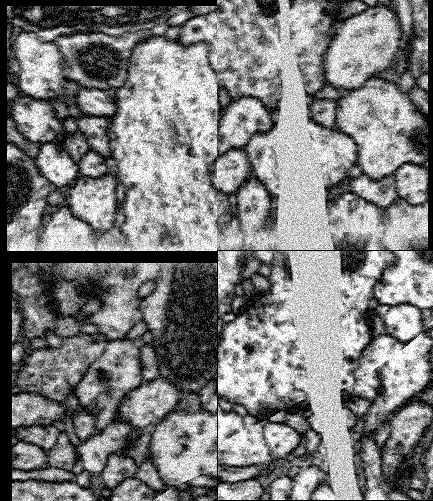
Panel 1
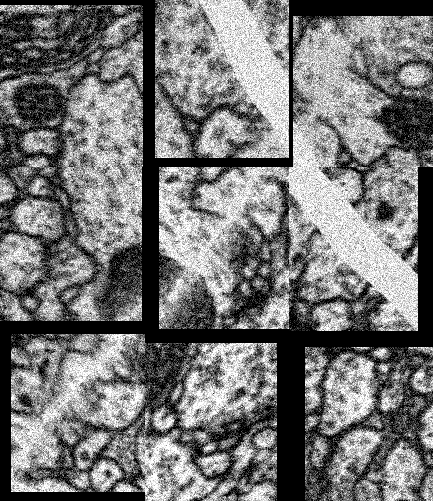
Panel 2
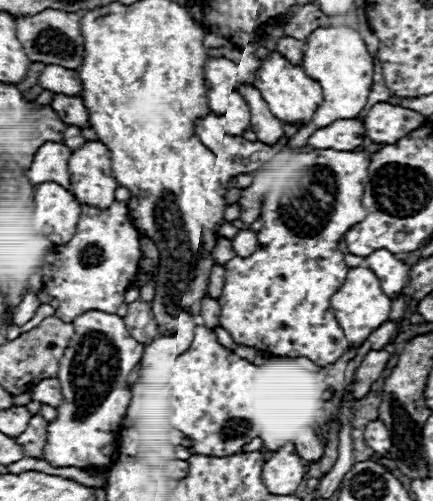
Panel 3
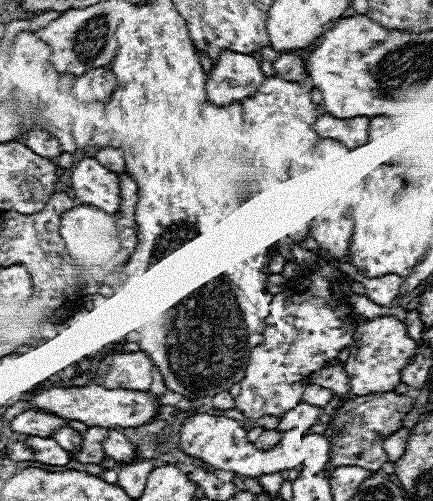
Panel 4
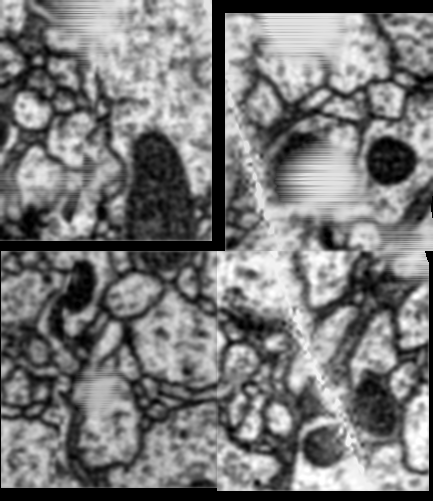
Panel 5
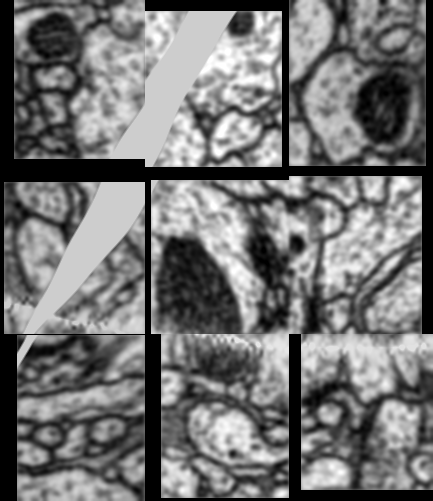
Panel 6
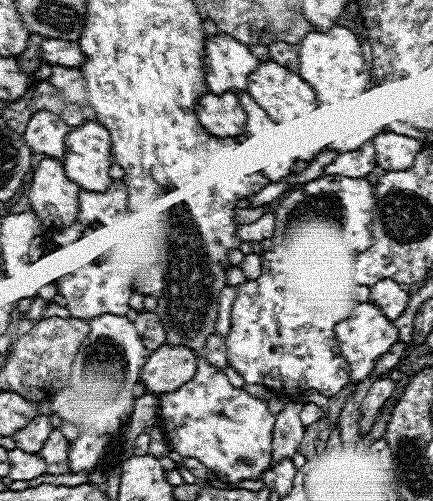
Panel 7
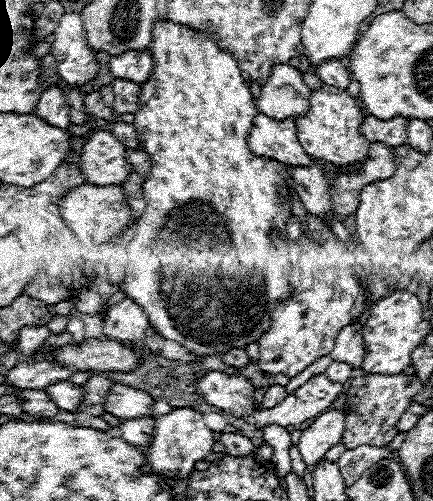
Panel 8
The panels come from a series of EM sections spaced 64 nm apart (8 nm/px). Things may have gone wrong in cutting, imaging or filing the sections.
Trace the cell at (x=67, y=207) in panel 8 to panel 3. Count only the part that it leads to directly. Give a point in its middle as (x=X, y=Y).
(x=55, y=211)

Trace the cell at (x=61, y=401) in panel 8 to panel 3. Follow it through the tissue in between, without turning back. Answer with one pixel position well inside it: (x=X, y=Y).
(x=12, y=422)

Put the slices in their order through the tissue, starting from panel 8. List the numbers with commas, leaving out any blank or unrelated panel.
8, 4, 6, 2, 1, 5, 7, 3

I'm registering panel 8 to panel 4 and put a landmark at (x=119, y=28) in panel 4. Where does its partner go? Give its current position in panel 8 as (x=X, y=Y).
(x=150, y=13)

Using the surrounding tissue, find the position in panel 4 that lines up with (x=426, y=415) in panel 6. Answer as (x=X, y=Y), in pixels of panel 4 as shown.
(x=410, y=402)

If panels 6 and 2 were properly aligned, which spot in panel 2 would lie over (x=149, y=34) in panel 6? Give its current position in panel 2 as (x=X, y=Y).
(x=169, y=46)

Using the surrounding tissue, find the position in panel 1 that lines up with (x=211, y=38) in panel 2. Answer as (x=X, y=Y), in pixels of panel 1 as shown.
(x=258, y=32)

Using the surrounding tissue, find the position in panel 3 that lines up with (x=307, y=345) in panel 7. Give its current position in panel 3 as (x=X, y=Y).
(x=302, y=317)

